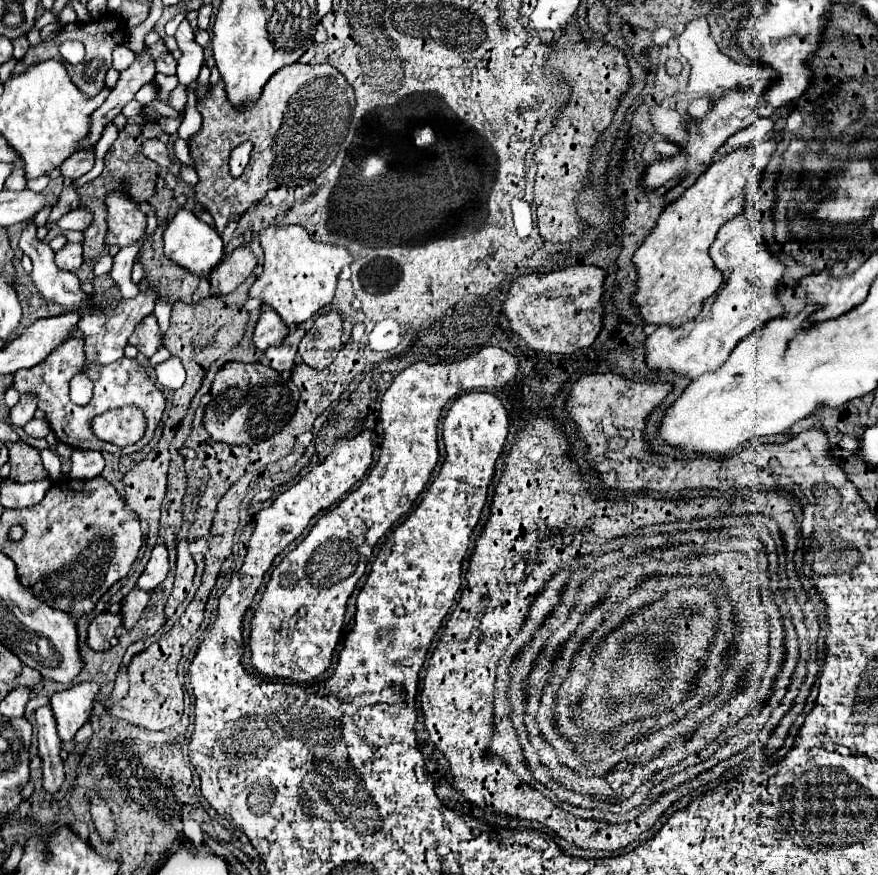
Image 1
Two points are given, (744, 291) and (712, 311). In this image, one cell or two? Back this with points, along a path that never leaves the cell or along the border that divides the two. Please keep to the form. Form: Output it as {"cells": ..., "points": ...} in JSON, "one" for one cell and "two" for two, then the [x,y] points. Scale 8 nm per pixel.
{"cells":"one","points":[[728,302]]}

